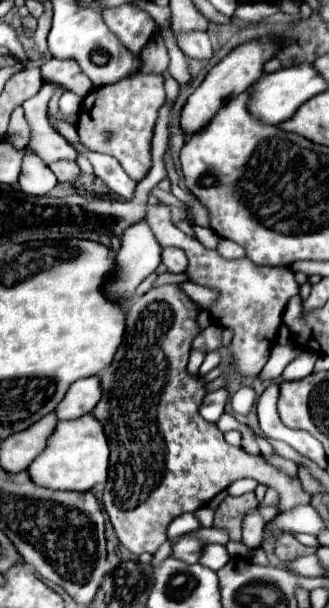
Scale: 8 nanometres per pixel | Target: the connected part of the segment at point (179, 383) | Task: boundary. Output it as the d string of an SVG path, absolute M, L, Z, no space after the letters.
M179 284L155 286L147 294L135 298L129 304L123 344L119 346L113 364L101 376L103 398L95 406L93 416L105 426L111 448L103 506L119 542L133 554L155 554L157 548L167 540L167 526L173 518L207 506L215 494L239 478L255 478L259 484L277 488L281 494L279 506L283 510L291 510L297 504L309 504L311 498L303 490L299 478L291 478L283 470L277 470L263 456L251 456L243 448L227 444L217 424L201 418L199 406L207 394L207 382L201 376L187 374L191 342L201 332L197 314L197 304L179 288Z

